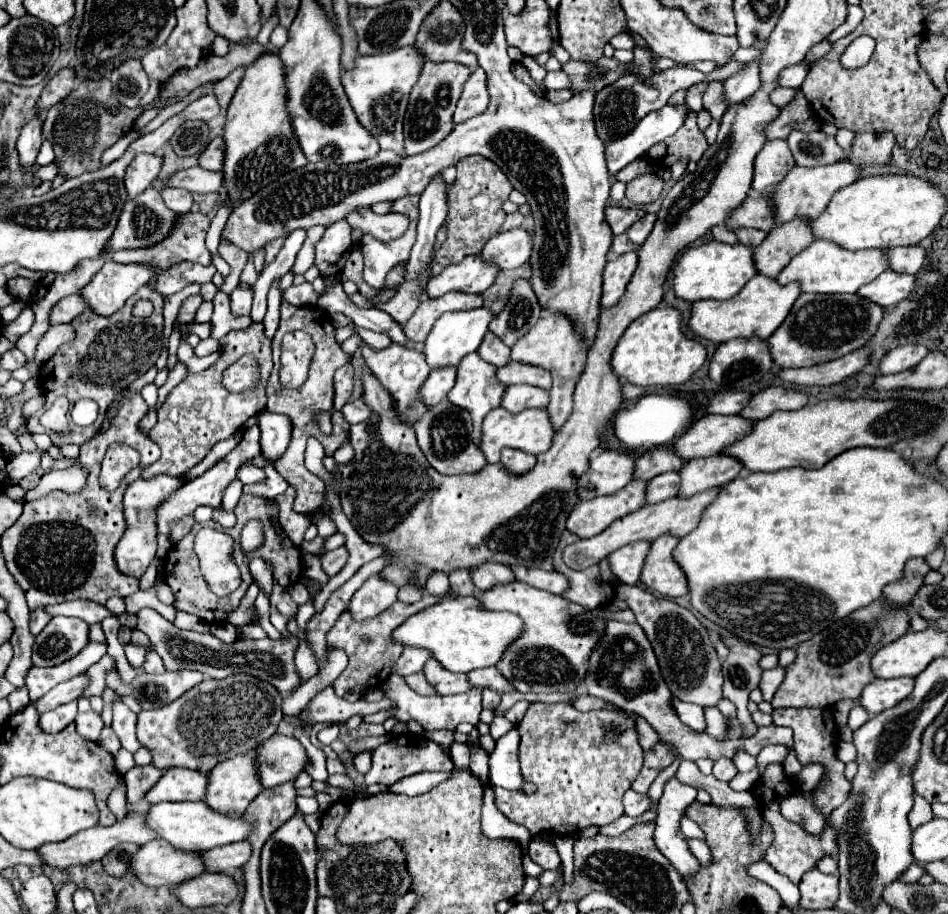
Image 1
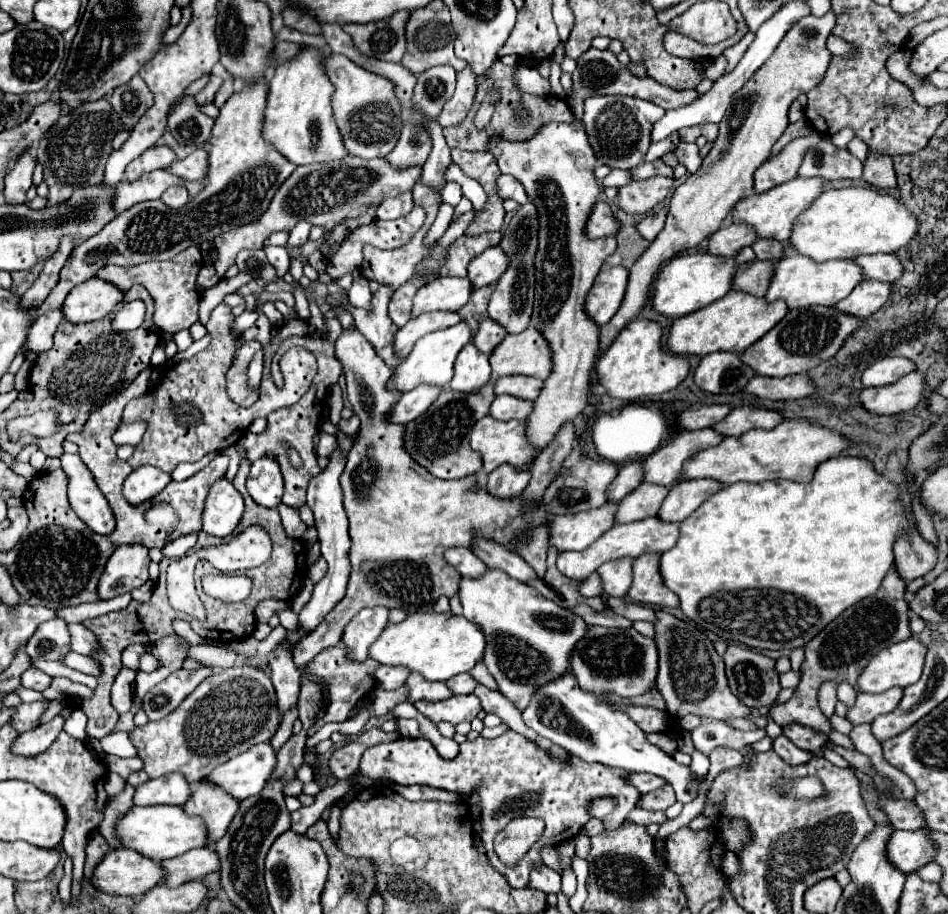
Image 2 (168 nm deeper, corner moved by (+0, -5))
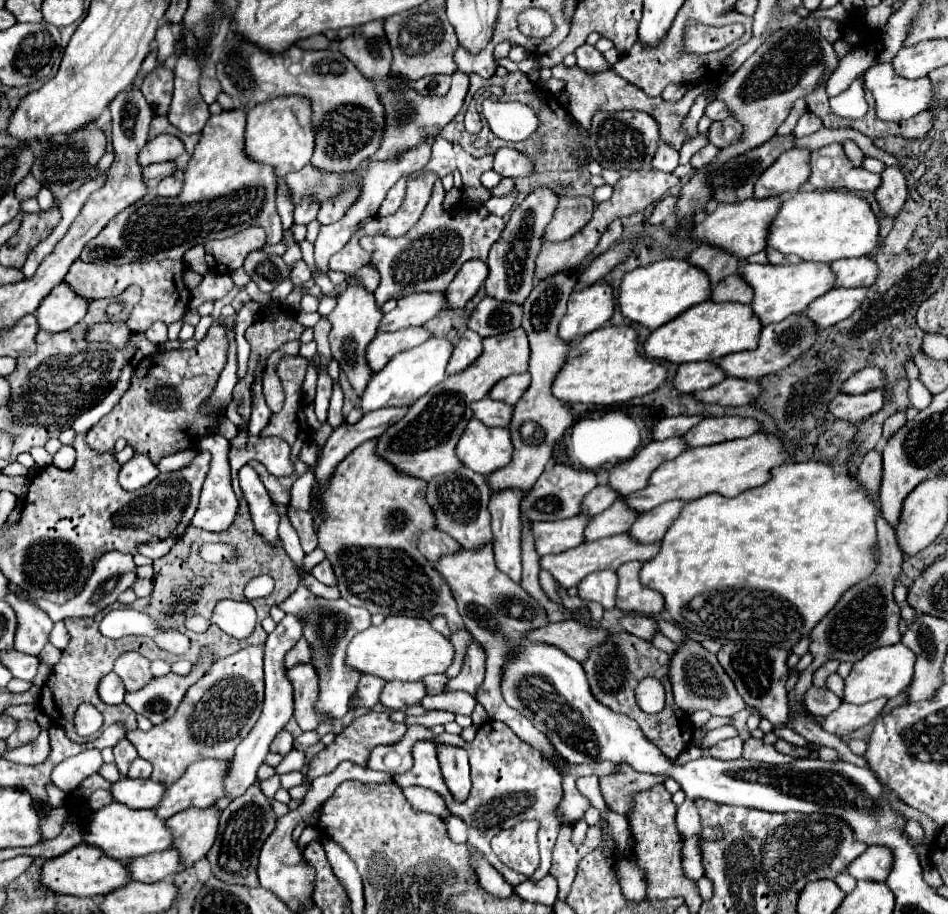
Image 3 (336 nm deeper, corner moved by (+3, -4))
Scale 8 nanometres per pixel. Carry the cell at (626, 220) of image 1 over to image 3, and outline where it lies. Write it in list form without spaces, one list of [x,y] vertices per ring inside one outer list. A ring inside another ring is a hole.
[[[560,196],[560,202],[556,206],[556,212],[542,236],[546,242],[560,242],[568,240],[574,236],[588,220],[592,218],[594,212],[594,200],[586,196]]]

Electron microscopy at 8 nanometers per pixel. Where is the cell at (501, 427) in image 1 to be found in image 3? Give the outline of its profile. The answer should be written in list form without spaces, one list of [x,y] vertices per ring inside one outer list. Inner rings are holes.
[[[472,418],[456,444],[456,454],[464,466],[478,474],[490,474],[506,466],[512,458],[508,428],[490,428]]]

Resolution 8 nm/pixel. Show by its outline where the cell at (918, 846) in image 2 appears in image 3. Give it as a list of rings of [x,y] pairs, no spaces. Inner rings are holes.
[[[870,846],[864,854],[852,860],[848,868],[844,868],[844,872],[854,876],[856,880],[872,880],[872,882],[884,882],[890,870],[892,870],[892,852],[880,846]]]

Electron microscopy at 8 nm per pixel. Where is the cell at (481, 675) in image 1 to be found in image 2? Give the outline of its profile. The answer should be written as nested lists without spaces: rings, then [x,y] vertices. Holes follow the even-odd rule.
[[[461,673],[461,675],[455,675],[447,681],[449,689],[453,689],[453,693],[463,693],[463,695],[469,695],[475,691],[475,685],[477,681],[469,675],[469,673]]]

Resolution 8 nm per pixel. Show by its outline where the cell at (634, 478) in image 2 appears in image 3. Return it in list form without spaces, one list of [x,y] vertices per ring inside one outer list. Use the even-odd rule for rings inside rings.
[[[596,486],[592,492],[588,492],[588,496],[584,496],[580,514],[592,518],[592,516],[596,516],[598,512],[604,512],[616,498],[618,498],[618,494],[616,494],[612,488]]]

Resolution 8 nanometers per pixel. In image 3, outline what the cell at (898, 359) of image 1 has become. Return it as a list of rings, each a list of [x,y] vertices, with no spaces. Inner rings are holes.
[[[864,368],[860,372],[856,372],[852,378],[848,378],[844,384],[842,384],[842,390],[844,394],[862,394],[862,392],[868,392],[868,390],[878,390],[886,384],[884,380],[884,374],[880,368]]]

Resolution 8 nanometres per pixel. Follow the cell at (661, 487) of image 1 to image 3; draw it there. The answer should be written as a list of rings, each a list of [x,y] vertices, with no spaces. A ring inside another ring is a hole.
[[[618,498],[608,510],[592,518],[584,530],[584,542],[594,542],[600,538],[608,538],[614,534],[624,534],[636,520],[636,512],[632,512],[622,498]]]

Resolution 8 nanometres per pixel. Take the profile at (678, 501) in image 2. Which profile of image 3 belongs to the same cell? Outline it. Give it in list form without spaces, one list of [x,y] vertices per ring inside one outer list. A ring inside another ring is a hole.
[[[672,500],[668,504],[660,504],[660,508],[654,508],[652,512],[646,512],[644,516],[638,516],[632,524],[628,536],[636,540],[638,544],[654,544],[660,542],[670,524],[678,518],[684,502]]]

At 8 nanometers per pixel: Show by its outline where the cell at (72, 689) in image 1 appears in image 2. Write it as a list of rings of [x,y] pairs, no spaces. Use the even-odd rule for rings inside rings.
[[[47,699],[35,701],[35,703],[21,703],[21,705],[15,709],[15,715],[11,717],[13,727],[15,727],[19,733],[37,727],[37,725],[41,723],[41,717],[43,717],[43,713],[47,711],[47,707],[49,707],[49,701],[47,701]]]

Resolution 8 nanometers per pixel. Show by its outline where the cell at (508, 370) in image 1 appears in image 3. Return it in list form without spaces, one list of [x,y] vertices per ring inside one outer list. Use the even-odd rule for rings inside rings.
[[[528,372],[506,376],[500,382],[496,382],[496,386],[492,386],[488,396],[492,400],[500,400],[500,402],[506,402],[506,404],[514,406],[520,400],[520,396],[524,394],[524,390],[528,388],[528,382],[530,382]]]

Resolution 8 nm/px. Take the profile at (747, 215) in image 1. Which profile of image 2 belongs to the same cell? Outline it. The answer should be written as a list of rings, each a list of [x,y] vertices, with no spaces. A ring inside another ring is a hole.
[[[727,223],[709,237],[709,253],[733,257],[739,249],[751,245],[755,239],[755,229],[751,229],[749,225]]]

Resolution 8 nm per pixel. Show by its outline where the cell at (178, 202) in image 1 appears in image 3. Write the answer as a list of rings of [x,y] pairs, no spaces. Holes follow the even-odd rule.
[[[166,176],[158,186],[156,186],[156,194],[158,196],[178,196],[182,190],[182,182],[176,180],[174,176]]]

